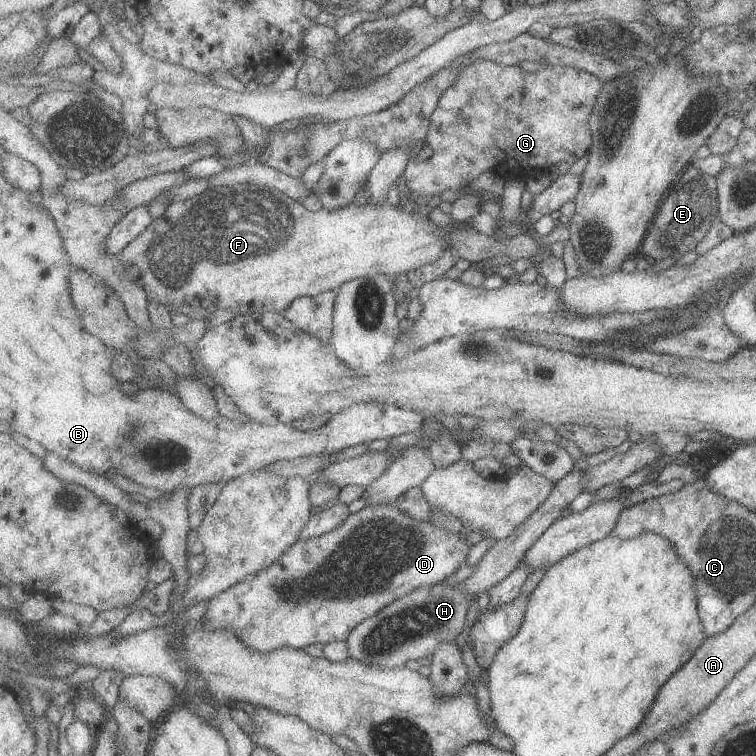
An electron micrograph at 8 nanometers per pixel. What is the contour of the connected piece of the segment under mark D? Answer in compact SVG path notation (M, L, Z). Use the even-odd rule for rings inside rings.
M398 502L391 505L380 506L367 506L363 507L360 511L351 514L351 517L339 529L333 533L323 534L321 537L311 538L307 541L298 541L286 553L279 558L270 568L263 570L261 573L255 575L251 581L246 580L236 586L231 587L222 594L215 596L208 602L208 609L204 614L201 622L206 625L206 630L209 631L232 631L250 647L251 651L258 651L259 653L266 654L281 648L303 649L313 644L321 643L324 646L336 641L347 641L350 638L351 632L355 630L359 624L365 623L371 619L375 614L381 613L386 607L389 607L393 602L398 601L411 592L419 588L431 587L439 585L442 580L447 576L453 575L460 567L464 566L467 556L469 556L470 547L465 542L466 536L459 535L458 533L452 534L447 530L435 526L434 521L418 522L417 519L411 518L407 515Z

